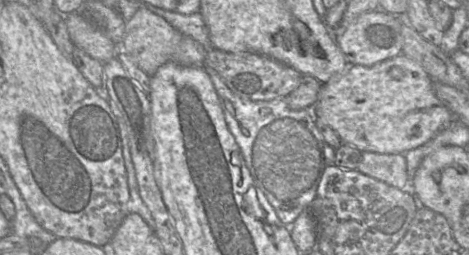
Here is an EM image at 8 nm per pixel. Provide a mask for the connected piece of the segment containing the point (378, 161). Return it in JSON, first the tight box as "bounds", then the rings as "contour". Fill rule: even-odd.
{"bounds":[357,152,410,191],"contour":[[[362,152],[357,170],[402,191],[409,190],[410,177],[403,154]]]}

